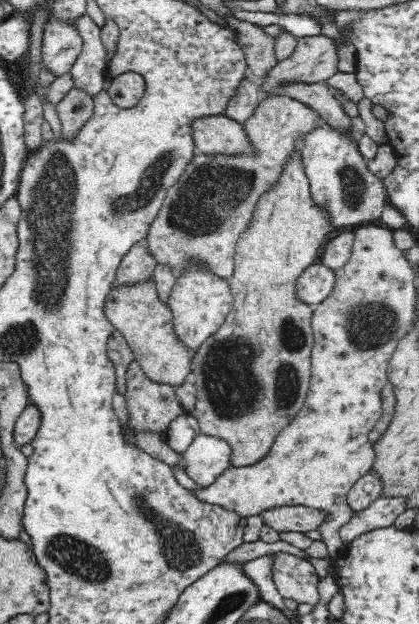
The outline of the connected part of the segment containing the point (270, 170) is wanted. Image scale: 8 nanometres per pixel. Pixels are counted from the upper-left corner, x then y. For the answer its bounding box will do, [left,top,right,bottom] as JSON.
[145,94,320,280]

